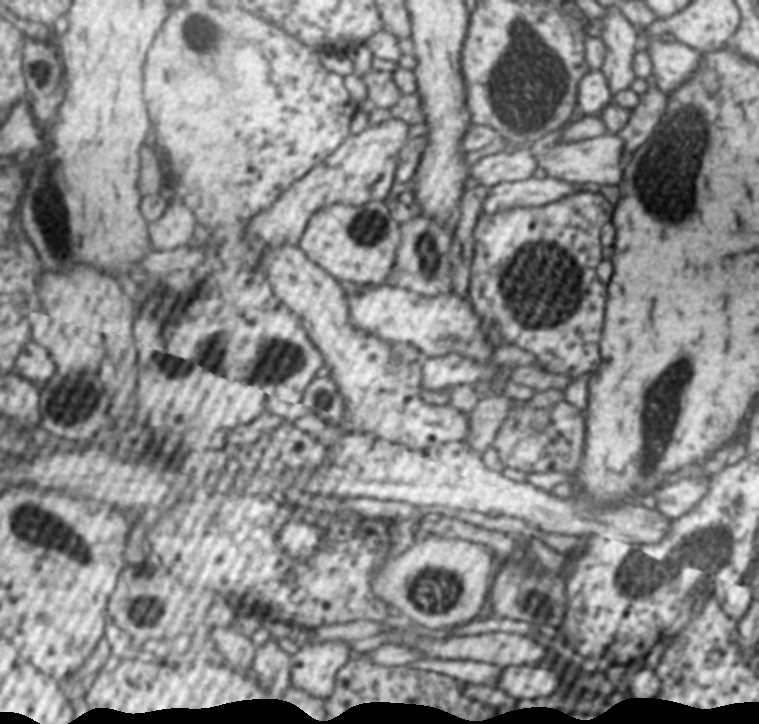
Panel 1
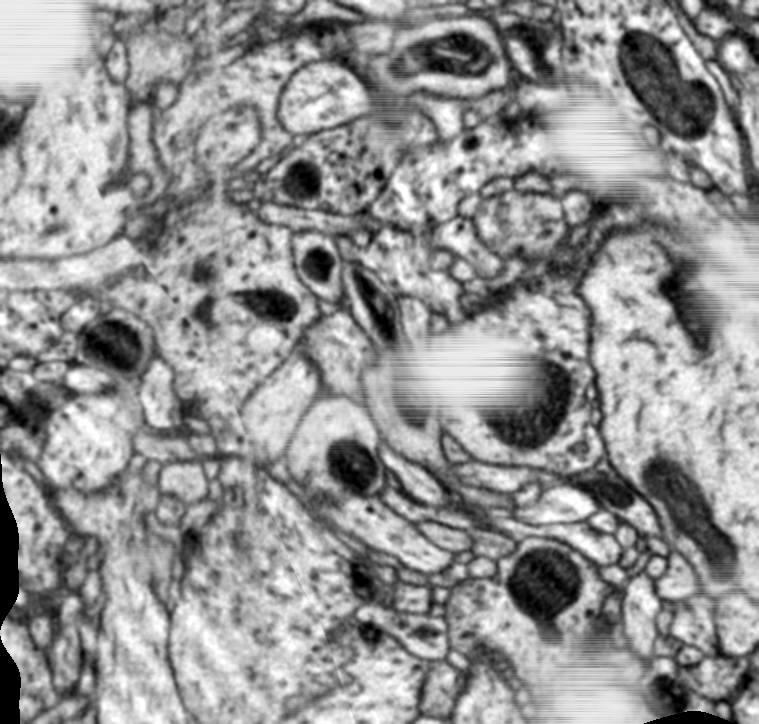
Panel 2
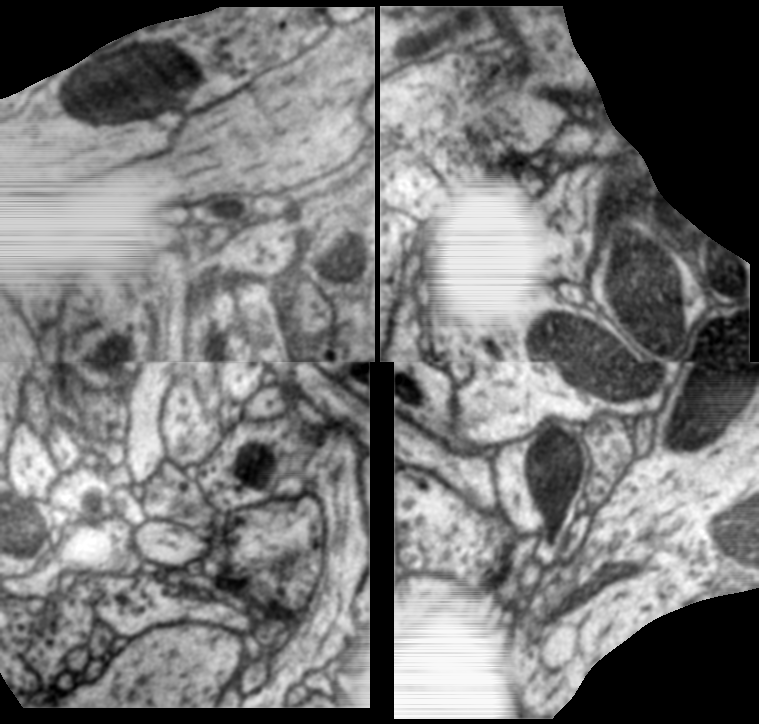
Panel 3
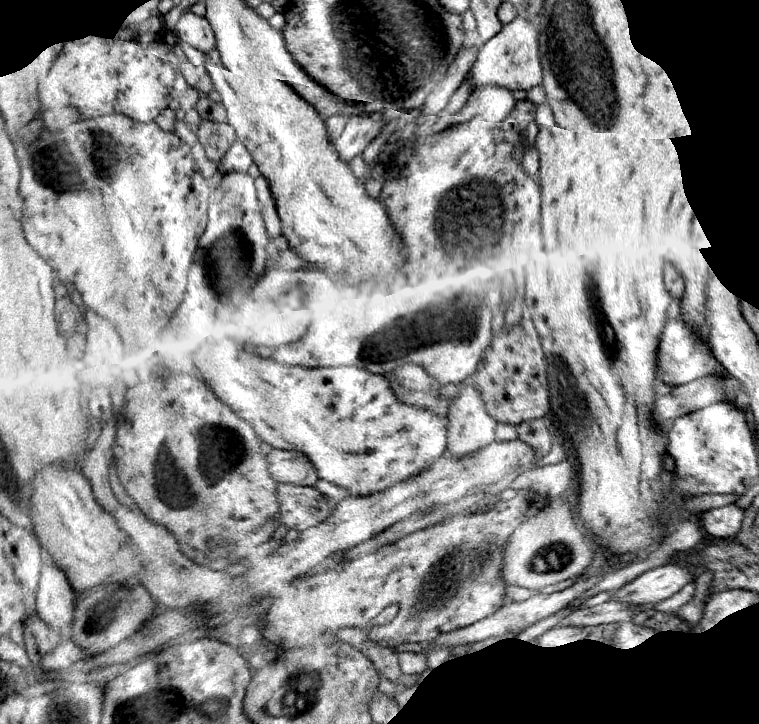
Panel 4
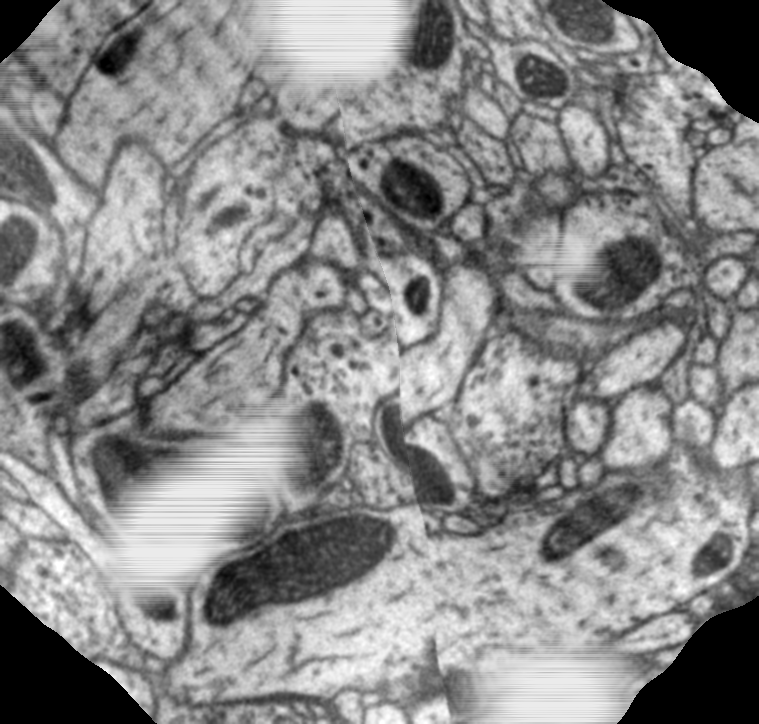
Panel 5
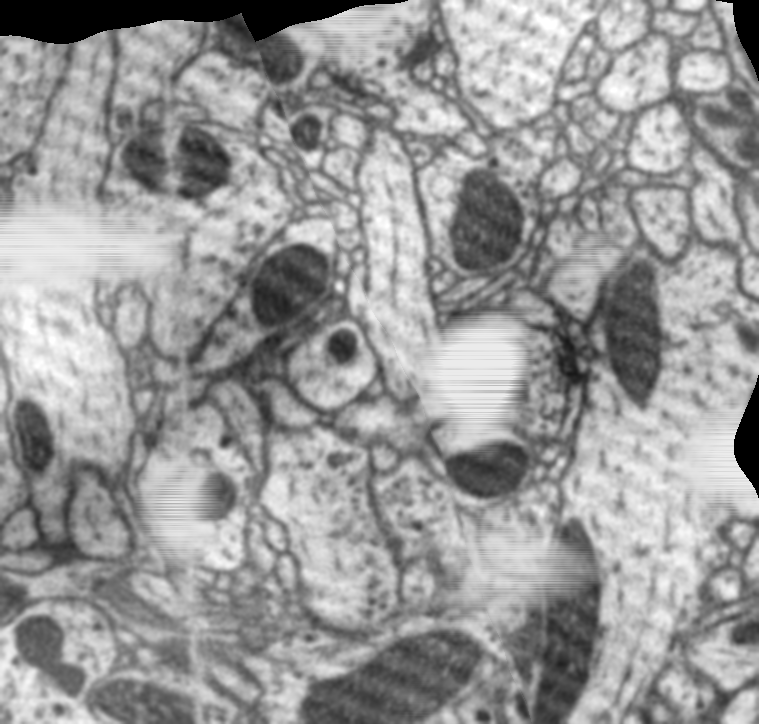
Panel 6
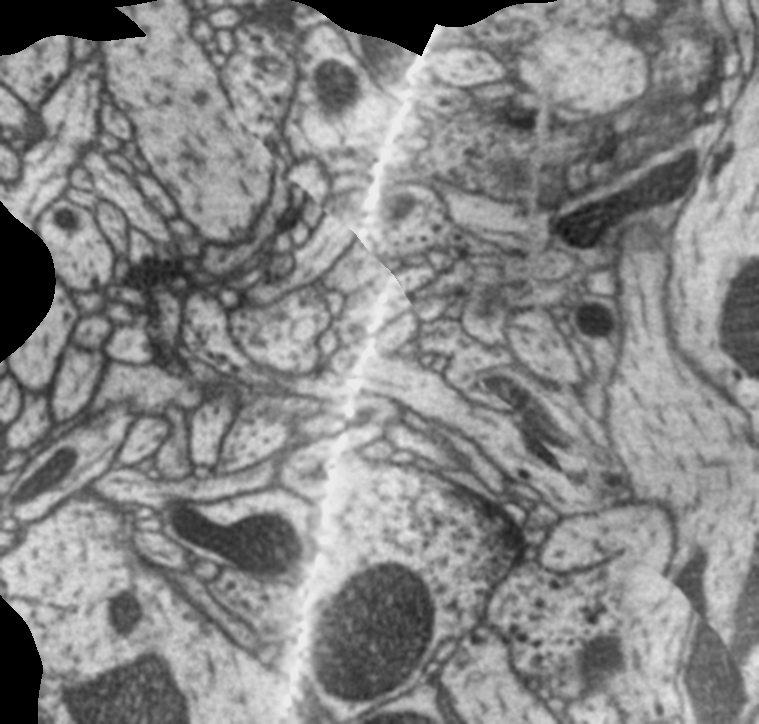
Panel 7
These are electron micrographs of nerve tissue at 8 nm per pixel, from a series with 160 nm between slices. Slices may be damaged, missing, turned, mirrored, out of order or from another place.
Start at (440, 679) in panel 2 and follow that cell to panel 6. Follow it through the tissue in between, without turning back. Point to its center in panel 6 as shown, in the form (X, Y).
(340, 164)

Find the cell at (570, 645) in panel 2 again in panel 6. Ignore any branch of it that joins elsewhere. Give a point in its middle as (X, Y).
(477, 213)

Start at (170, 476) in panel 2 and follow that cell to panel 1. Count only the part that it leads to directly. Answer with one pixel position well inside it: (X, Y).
(171, 231)

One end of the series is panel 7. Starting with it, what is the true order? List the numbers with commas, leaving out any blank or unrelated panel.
7, 3, 5, 6, 4, 1, 2

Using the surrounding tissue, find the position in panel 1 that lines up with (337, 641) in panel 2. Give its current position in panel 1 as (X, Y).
(314, 53)

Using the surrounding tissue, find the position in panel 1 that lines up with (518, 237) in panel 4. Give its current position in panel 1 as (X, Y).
(580, 321)

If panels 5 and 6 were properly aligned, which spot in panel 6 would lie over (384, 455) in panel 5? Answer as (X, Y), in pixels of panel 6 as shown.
(508, 504)

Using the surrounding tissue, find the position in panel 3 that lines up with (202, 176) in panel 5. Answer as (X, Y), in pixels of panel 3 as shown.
(355, 165)

